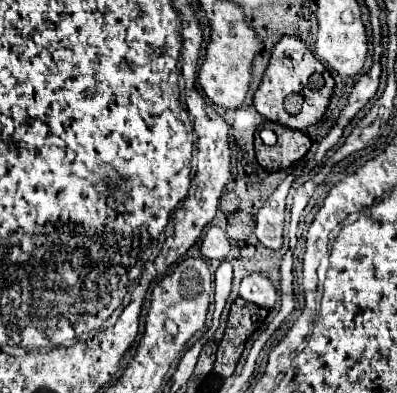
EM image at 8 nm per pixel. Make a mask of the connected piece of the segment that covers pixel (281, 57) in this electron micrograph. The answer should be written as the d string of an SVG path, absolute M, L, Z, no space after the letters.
M283 36L271 50L269 66L263 72L261 84L253 96L255 110L271 122L305 130L315 124L333 94L333 78L329 70L309 52L309 48L295 36Z

